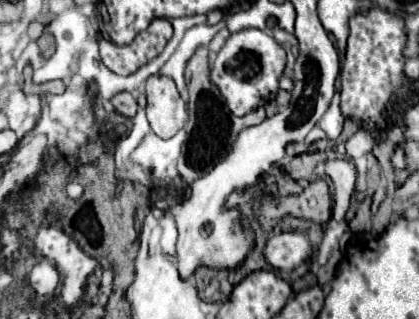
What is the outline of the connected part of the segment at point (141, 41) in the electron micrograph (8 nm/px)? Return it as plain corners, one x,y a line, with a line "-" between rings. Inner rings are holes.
153,20
147,30
137,34
137,38
129,46
117,46
109,40
99,42
101,60
103,64
117,72
117,74
133,74
147,62
151,62
155,56
161,54
167,40
173,36
171,22
167,20

